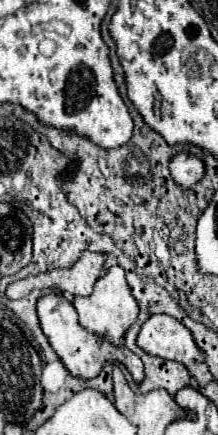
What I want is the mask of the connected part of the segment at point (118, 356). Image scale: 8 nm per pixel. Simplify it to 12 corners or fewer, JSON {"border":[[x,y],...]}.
{"border":[[62,294],[38,300],[44,336],[76,378],[122,362],[134,382],[142,360],[92,336]]}

